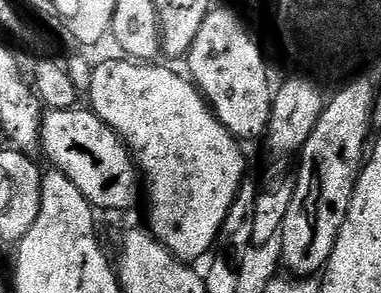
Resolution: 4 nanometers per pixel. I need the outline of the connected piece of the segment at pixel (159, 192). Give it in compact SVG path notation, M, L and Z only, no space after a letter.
M119 59L91 69L92 81L86 93L87 99L92 99L91 111L123 141L142 177L143 191L144 188L148 191L147 231L177 260L196 262L192 260L200 260L213 251L226 222L231 203L246 175L244 152L239 148L237 137L225 130L191 79L180 77L168 68L155 68L157 65L152 62Z

